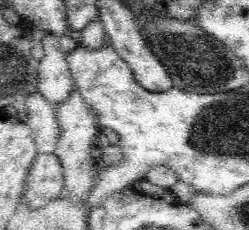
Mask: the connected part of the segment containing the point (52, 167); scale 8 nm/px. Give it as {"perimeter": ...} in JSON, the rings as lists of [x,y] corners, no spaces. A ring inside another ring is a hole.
{"perimeter":[[[39,154],[33,162],[28,181],[22,201],[32,208],[46,206],[50,201],[59,198],[60,191],[65,187],[65,178],[57,155]]]}

